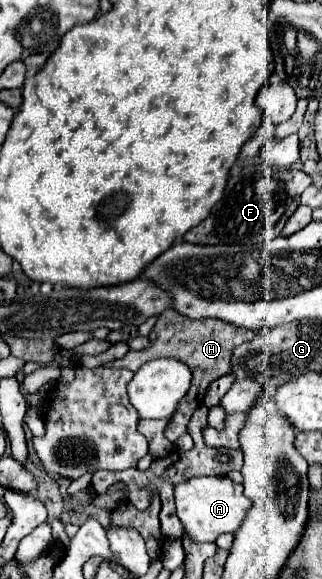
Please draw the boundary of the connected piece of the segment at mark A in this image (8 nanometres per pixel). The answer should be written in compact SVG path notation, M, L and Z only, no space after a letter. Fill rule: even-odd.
M190 478L174 490L178 518L184 524L188 536L196 542L214 542L224 532L236 532L244 522L244 516L252 508L252 502L242 494L242 486L230 482L230 478Z

